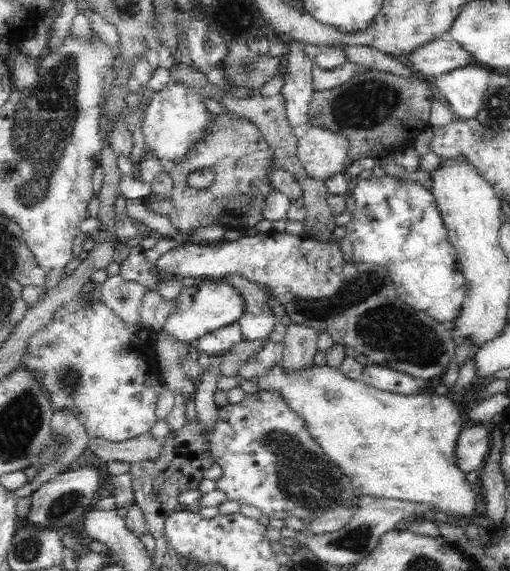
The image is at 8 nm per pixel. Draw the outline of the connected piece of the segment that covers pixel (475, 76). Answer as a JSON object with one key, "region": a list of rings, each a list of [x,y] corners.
{"region":[[[470,65],[433,78],[432,85],[436,95],[449,104],[457,119],[470,120],[476,118],[480,112],[483,98],[487,93],[490,75],[490,71]]]}

